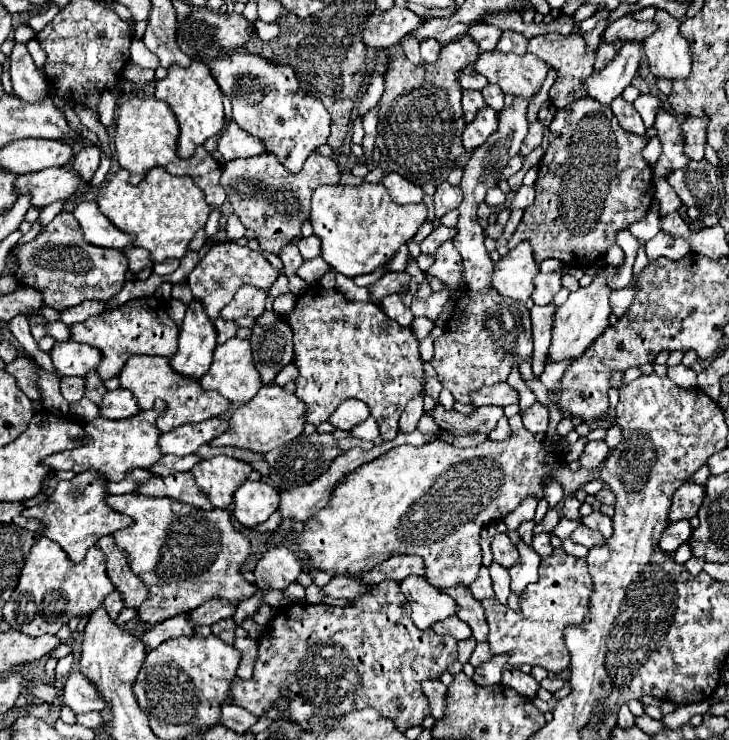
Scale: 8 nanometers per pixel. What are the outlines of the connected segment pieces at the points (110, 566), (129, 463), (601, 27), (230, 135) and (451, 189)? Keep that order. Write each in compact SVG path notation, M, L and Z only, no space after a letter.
M113 535L99 539L97 547L101 547L107 555L107 575L113 581L115 589L121 591L121 595L125 599L125 607L139 607L147 599L147 587L131 571L131 567L127 563L127 553L119 551L119 547L115 547Z
M157 401L153 409L149 411L139 411L137 415L123 419L123 421L113 421L113 419L103 419L97 417L91 423L85 423L85 443L73 451L63 451L57 455L51 455L45 459L45 465L61 471L61 469L71 469L75 473L83 473L87 469L97 469L101 473L107 475L109 481L121 481L125 479L125 473L131 469L149 469L151 465L155 465L163 453L159 453L159 431L157 431L157 417L165 411L165 403Z
M601 21L601 23L597 23L597 27L591 33L583 35L585 41L587 41L587 51L595 51L599 47L599 37L605 31L605 27L607 27L607 21Z
M231 121L227 133L219 137L217 149L223 155L223 161L227 163L233 159L249 159L265 153L265 143L261 139L255 139L251 133L243 131L235 121Z
M443 181L443 183L437 187L435 195L433 195L437 219L443 217L447 211L457 209L459 203L461 203L461 197L463 197L463 191L461 191L459 185L451 185L449 181Z

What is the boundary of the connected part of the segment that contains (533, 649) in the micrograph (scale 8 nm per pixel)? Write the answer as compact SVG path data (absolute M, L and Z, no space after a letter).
M553 551L551 557L541 561L539 581L523 591L519 613L497 601L483 601L489 623L491 651L495 655L509 653L509 665L513 667L529 663L557 675L567 671L571 667L571 655L565 647L563 631L567 625L583 623L591 607L591 595L593 581L587 571L587 563L579 557L567 555L565 551Z

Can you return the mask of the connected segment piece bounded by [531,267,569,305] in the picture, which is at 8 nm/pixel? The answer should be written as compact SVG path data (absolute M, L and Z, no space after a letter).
M561 267L555 273L539 273L535 277L535 291L531 295L531 299L535 301L535 305L547 305L553 301L555 293L561 289L561 277L569 273L569 267Z

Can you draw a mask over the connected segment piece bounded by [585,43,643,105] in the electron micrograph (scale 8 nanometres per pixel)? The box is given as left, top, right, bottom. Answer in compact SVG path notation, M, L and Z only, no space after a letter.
M623 43L617 55L603 67L603 71L595 71L585 79L587 95L597 99L603 105L611 105L611 101L623 93L627 85L631 85L633 77L641 65L639 49L643 43Z

